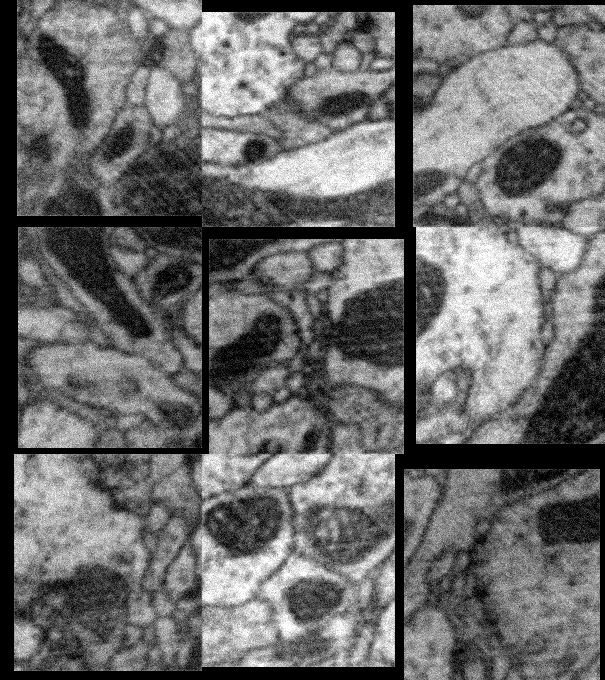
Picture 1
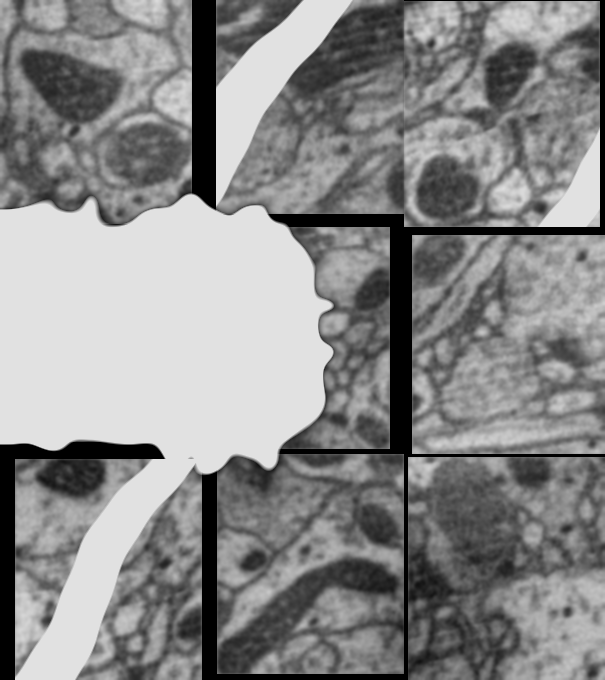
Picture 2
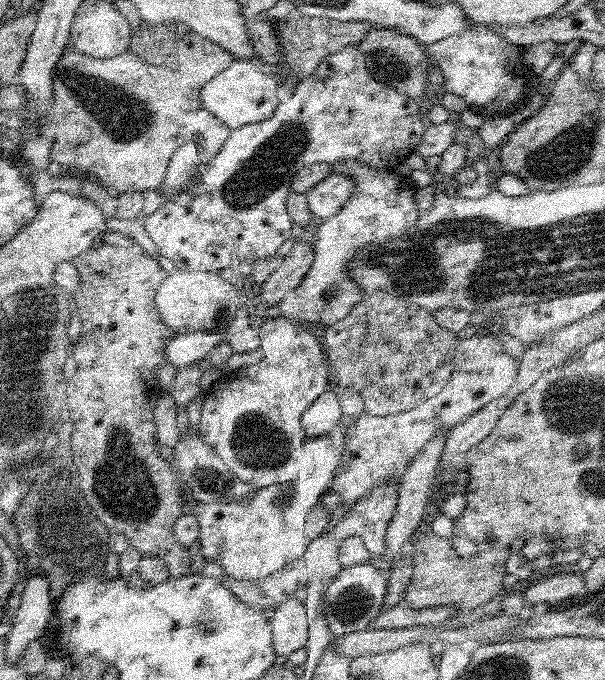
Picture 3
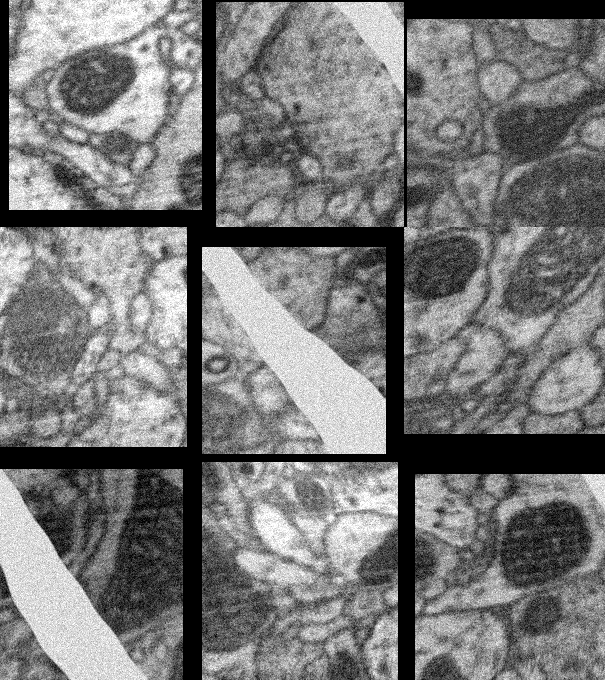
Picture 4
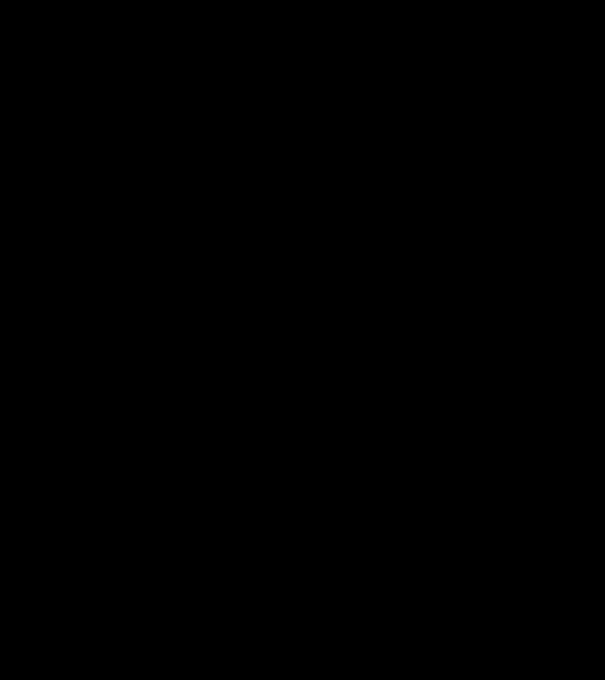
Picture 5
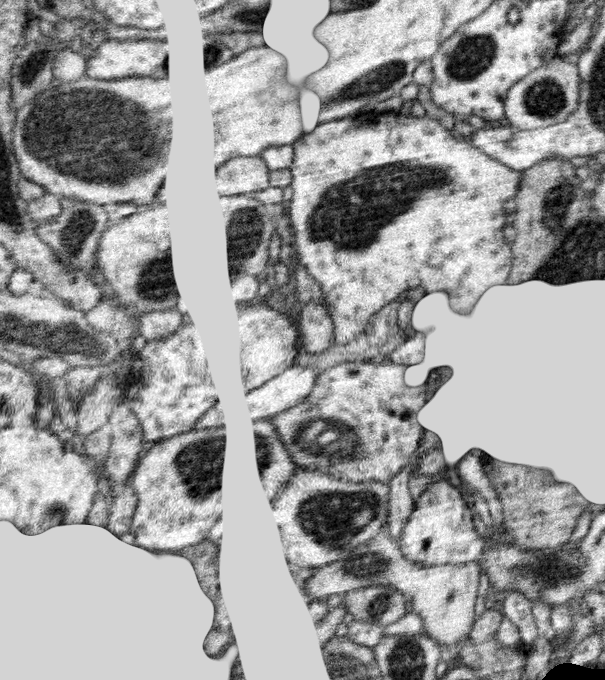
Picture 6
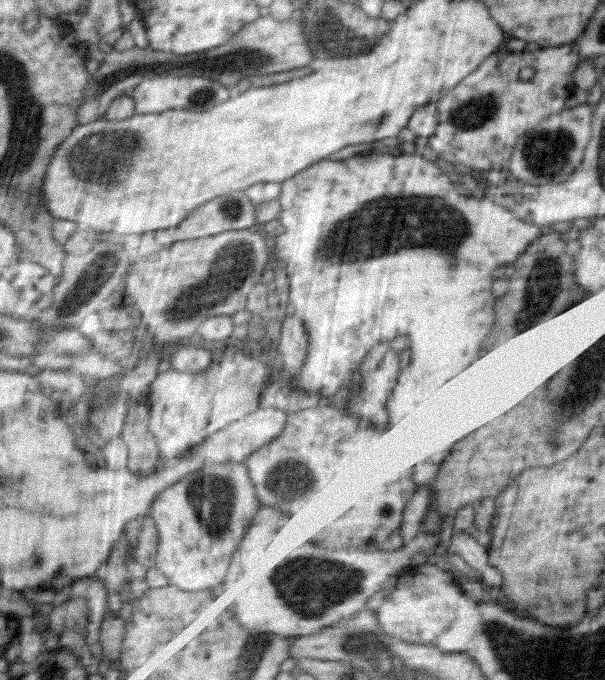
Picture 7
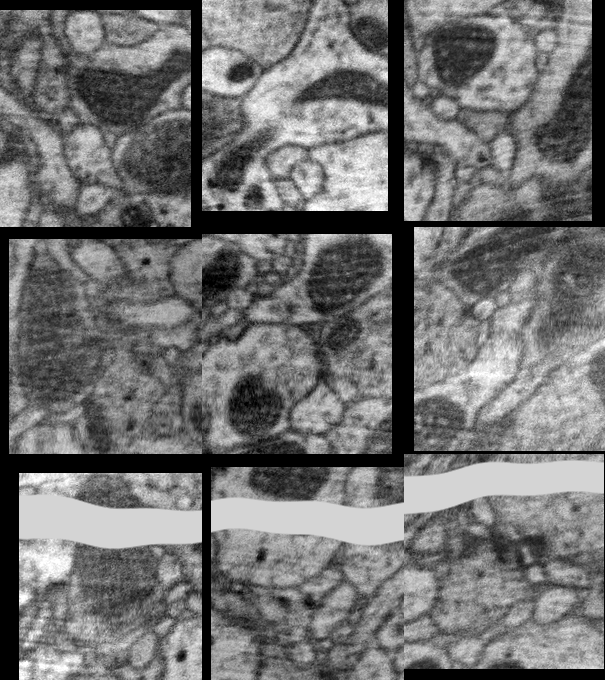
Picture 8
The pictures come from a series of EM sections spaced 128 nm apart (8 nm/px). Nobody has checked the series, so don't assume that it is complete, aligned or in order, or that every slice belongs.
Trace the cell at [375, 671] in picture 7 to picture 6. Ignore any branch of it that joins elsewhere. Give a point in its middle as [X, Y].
[446, 599]

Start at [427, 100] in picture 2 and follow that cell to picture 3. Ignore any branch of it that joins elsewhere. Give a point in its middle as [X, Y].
[294, 267]

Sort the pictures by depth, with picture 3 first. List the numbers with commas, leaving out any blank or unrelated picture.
3, 2, 8, 4, 1, 6, 7

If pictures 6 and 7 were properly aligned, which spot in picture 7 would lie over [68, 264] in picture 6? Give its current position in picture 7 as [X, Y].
[94, 287]

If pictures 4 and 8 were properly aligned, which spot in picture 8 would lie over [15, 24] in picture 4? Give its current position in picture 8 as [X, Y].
[383, 3]

